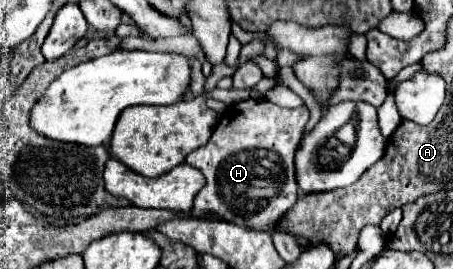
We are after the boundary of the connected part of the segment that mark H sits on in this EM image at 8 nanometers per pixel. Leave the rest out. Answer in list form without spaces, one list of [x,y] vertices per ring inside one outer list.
[[[250,98],[228,106],[208,144],[186,156],[186,162],[206,176],[202,192],[194,198],[194,218],[214,212],[218,218],[248,230],[270,230],[298,198],[294,152],[306,122],[306,106],[288,110],[266,98]]]

